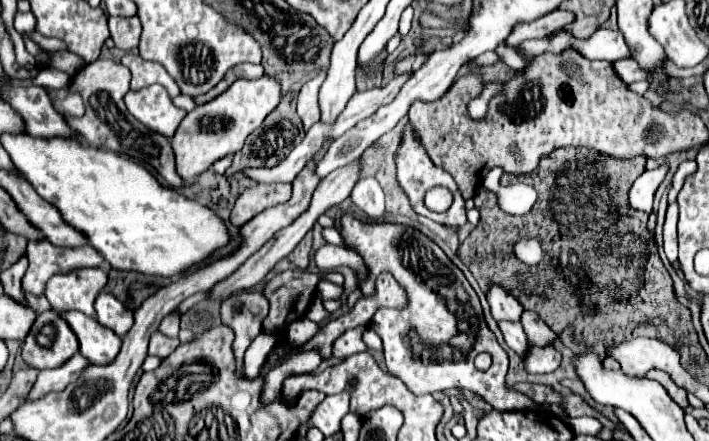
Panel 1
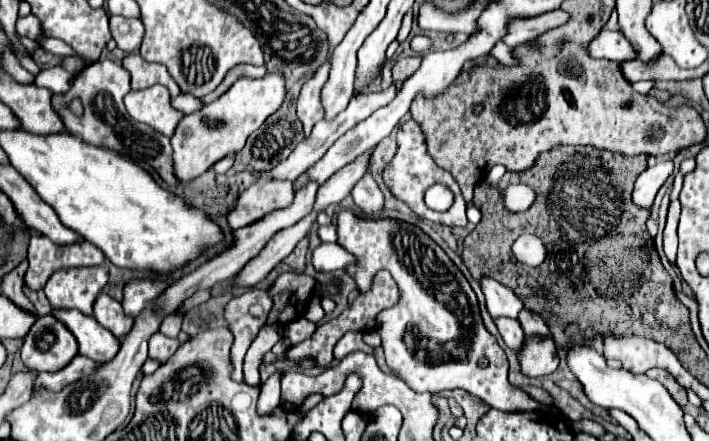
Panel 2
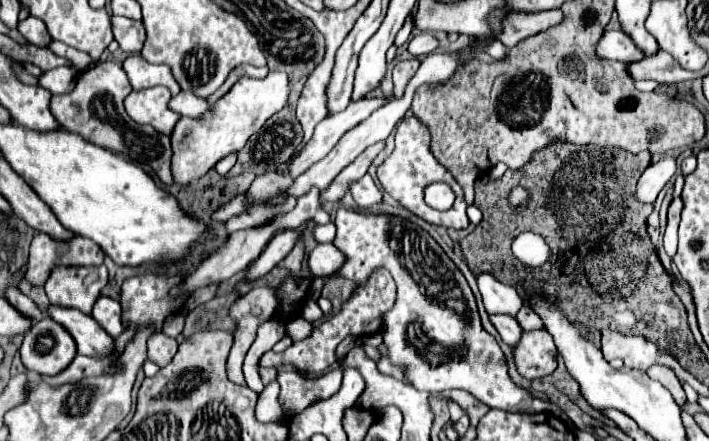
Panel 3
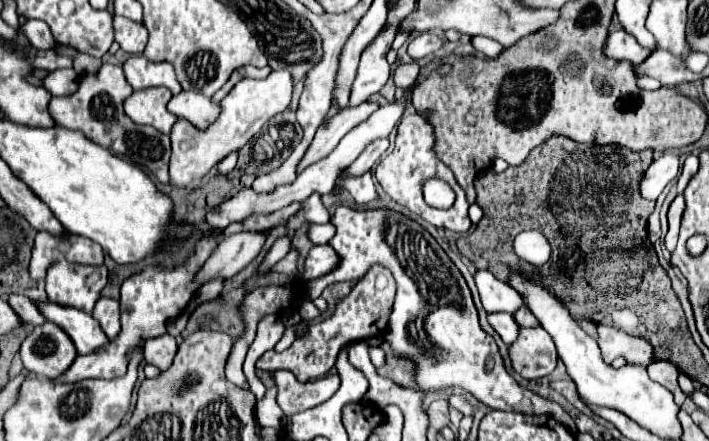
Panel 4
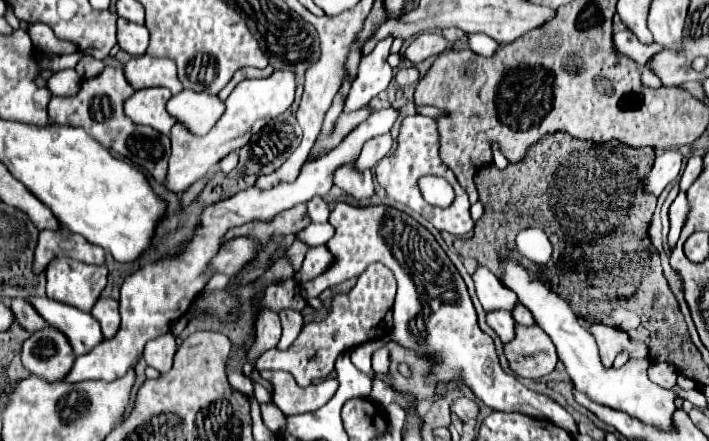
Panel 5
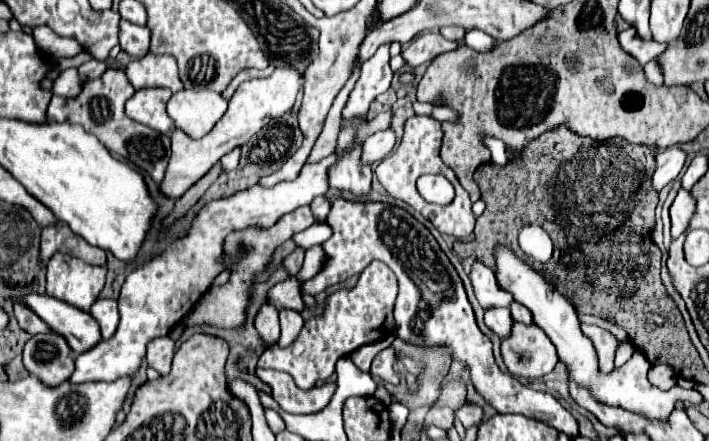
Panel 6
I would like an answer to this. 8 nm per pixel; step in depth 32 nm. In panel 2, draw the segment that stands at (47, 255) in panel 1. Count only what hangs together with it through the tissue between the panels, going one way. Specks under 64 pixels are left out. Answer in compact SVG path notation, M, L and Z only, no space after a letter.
M34 234L28 248L28 262L30 266L24 282L32 290L40 290L56 270L72 266L100 266L104 262L104 254L84 238L72 246L58 246L50 242L50 238Z

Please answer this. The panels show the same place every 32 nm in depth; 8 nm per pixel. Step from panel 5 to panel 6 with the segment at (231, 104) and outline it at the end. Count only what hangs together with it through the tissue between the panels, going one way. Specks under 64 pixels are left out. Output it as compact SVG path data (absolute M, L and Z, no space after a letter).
M276 68L272 76L262 80L248 80L242 82L228 102L228 112L222 116L222 122L218 122L206 136L194 140L188 134L180 130L172 130L172 156L166 170L166 176L160 184L160 192L166 198L178 200L192 184L196 184L218 160L234 150L236 146L244 146L256 132L260 132L270 120L280 118L288 110L292 110L298 90L304 86L304 74L296 68Z

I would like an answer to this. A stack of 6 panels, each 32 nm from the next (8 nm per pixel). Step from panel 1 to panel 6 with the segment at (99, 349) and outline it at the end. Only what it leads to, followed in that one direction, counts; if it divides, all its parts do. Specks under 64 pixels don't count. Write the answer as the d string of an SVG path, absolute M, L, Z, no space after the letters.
M36 292L20 296L18 302L22 302L22 306L30 306L30 310L50 326L50 330L64 336L76 354L90 350L102 340L98 322L88 312L78 310L76 306Z

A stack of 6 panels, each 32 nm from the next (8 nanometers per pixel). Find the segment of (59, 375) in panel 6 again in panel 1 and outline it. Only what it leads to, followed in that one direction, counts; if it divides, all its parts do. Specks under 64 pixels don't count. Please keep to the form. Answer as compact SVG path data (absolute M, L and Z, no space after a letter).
M48 310L38 314L32 324L24 346L22 360L36 370L58 368L68 362L78 352L78 338L72 334L70 326L58 316L58 312Z

